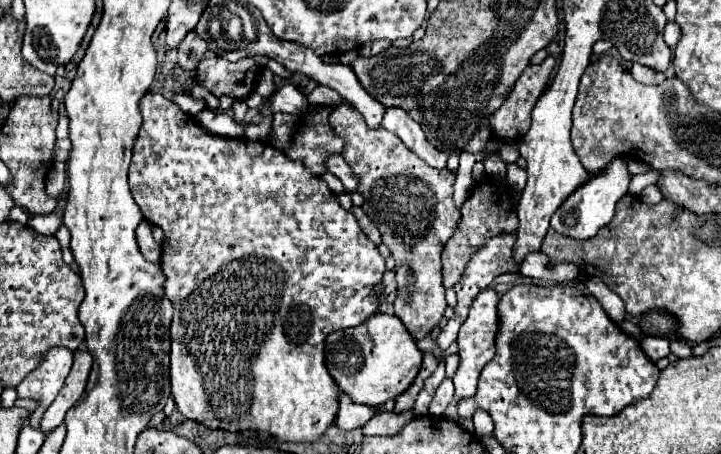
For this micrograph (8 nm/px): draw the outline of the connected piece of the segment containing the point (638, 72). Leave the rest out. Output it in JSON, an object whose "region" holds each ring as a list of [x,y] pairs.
{"region":[[[633,64],[633,66],[631,66],[631,76],[633,76],[637,82],[647,84],[647,86],[651,86],[651,84],[661,84],[661,82],[665,80],[665,74],[653,72],[651,68],[645,68],[645,66],[641,66],[641,64]]]}

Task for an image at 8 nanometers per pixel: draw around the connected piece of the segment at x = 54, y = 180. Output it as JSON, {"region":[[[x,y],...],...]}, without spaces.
{"region":[[[55,162],[53,170],[51,170],[51,178],[47,178],[47,186],[45,186],[45,194],[53,200],[59,198],[59,194],[65,190],[65,172],[67,166],[65,162]]]}

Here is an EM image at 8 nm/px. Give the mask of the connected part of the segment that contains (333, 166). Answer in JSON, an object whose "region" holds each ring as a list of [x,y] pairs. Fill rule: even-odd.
{"region":[[[341,154],[325,156],[325,166],[327,166],[327,170],[329,170],[331,174],[335,174],[335,176],[343,182],[345,190],[349,190],[349,192],[357,190],[357,176],[353,176],[351,168],[345,164],[345,160],[343,160]]]}

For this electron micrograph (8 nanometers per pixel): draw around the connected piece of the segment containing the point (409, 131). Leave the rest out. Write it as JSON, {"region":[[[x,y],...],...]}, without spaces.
{"region":[[[397,106],[387,108],[381,126],[389,132],[395,132],[407,144],[407,148],[413,150],[427,164],[431,164],[435,168],[445,168],[447,166],[449,156],[445,152],[437,150],[433,144],[429,144],[421,126],[415,120],[411,120],[411,116],[407,112],[403,112],[401,108],[397,108]]]}

